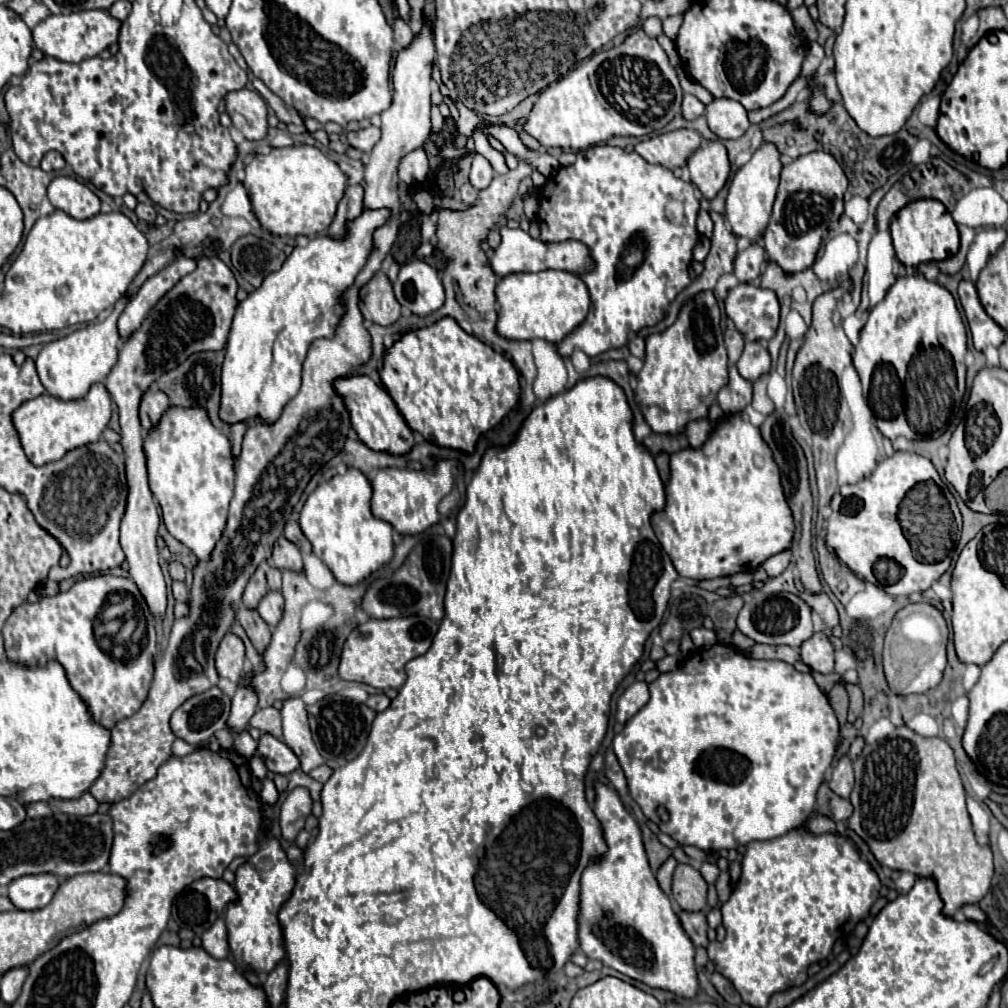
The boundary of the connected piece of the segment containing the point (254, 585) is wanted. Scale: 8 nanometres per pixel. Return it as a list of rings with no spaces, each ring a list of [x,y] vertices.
[[[258,568],[258,570],[254,572],[254,576],[252,576],[252,578],[248,580],[248,584],[246,584],[246,590],[244,590],[244,596],[242,596],[244,606],[250,608],[250,610],[256,610],[258,604],[260,604],[260,600],[266,596],[266,592],[268,592],[266,576],[264,576],[262,568]]]

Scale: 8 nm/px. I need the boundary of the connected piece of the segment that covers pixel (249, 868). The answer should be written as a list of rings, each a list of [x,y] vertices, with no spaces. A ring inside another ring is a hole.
[[[260,840],[260,850],[236,870],[234,890],[238,892],[238,902],[230,904],[224,912],[232,958],[240,970],[250,968],[254,972],[270,972],[286,956],[282,946],[282,930],[278,924],[278,910],[286,904],[286,898],[290,898],[294,890],[294,868],[278,840]]]

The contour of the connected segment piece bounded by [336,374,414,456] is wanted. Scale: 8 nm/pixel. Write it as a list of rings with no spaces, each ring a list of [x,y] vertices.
[[[356,374],[356,376],[350,376],[350,378],[336,380],[336,390],[338,390],[338,394],[344,396],[346,408],[350,410],[352,428],[356,430],[358,438],[366,446],[370,446],[376,452],[388,452],[388,454],[394,454],[394,456],[402,456],[402,454],[412,450],[414,434],[408,428],[402,414],[398,412],[394,400],[390,398],[390,394],[382,386],[378,386],[368,376]]]

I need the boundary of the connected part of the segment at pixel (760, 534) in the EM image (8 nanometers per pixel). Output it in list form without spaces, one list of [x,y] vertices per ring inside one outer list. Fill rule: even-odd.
[[[744,412],[738,416],[724,416],[700,450],[686,448],[670,456],[666,508],[652,516],[652,526],[678,574],[694,580],[752,572],[766,558],[790,548],[794,522],[780,484],[780,470],[760,430],[748,422]]]

